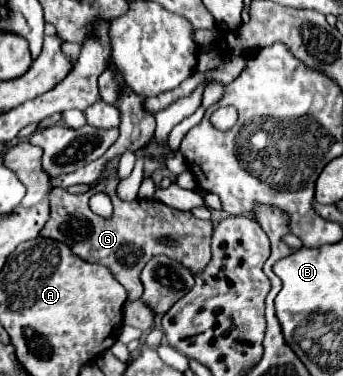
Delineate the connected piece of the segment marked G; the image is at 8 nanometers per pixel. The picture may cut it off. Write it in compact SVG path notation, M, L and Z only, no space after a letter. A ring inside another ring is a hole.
M118 173L94 183L86 193L72 195L66 189L52 189L50 191L50 219L42 227L40 235L52 237L56 241L64 241L72 247L72 251L90 263L106 265L118 283L124 285L128 291L128 299L142 297L142 283L140 271L154 255L164 253L174 257L192 273L200 273L210 261L210 237L212 237L212 223L196 219L190 211L172 209L154 199L134 199L122 201L116 193L116 185L120 183ZM96 191L106 191L112 197L114 213L110 219L104 219L88 207L88 199ZM162 239L172 239L174 245L162 243Z

